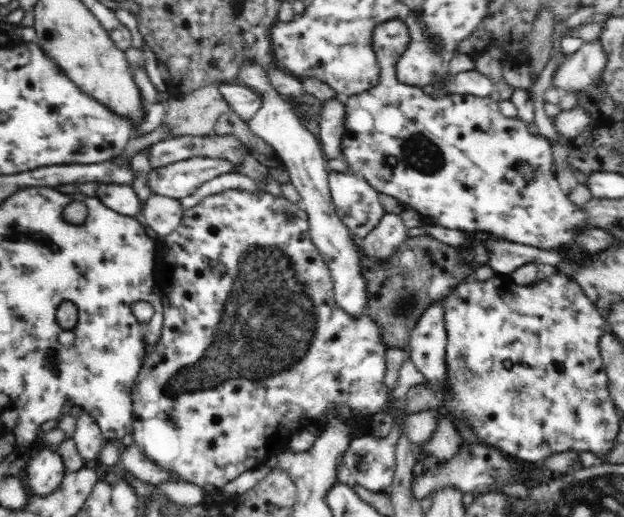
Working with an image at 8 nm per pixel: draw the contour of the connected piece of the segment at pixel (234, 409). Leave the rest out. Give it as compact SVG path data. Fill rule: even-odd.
M228 189L206 196L196 206L186 209L178 229L161 241L164 244L164 262L162 256L155 256L155 262L162 266L158 268L162 278L160 288L166 296L162 298L163 327L158 344L147 348L148 360L140 368L132 388L134 445L156 465L176 473L180 481L200 486L207 495L211 495L246 470L265 465L272 456L288 449L290 437L302 432L309 424L318 423L328 415L340 415L344 419L374 415L390 404L388 392L391 390L384 384L385 351L388 347L382 341L380 327L368 314L352 318L335 301L329 268L311 240L308 214L298 203L266 191Z

